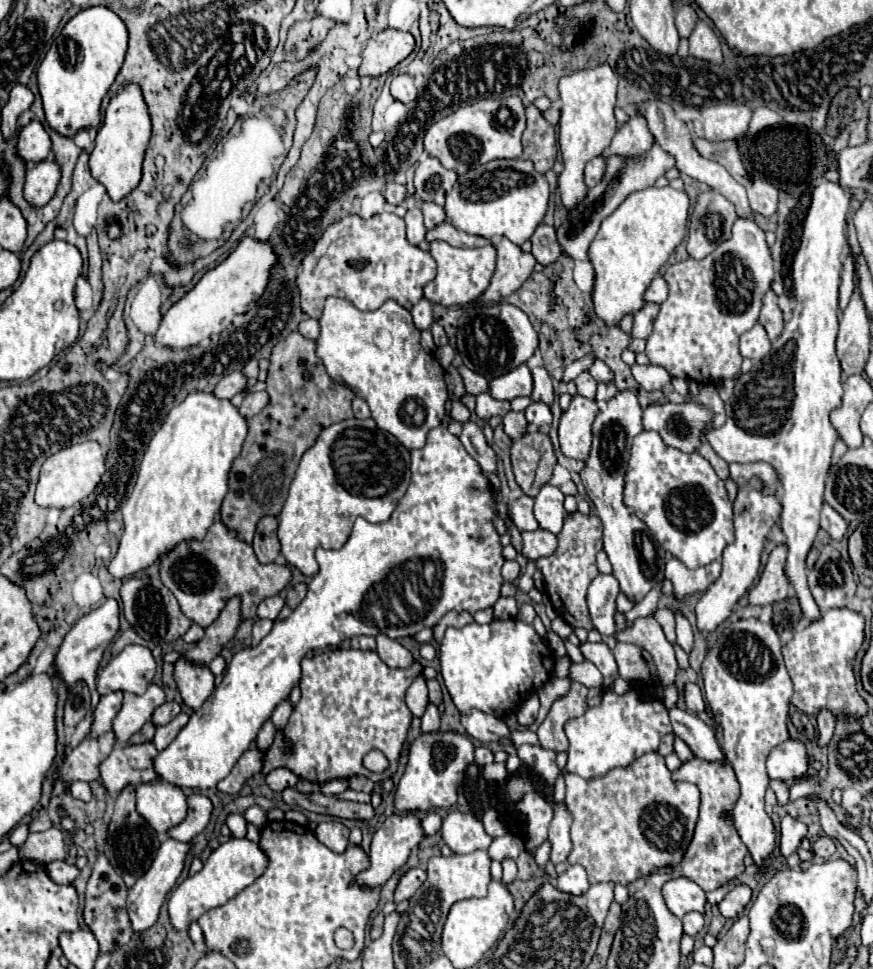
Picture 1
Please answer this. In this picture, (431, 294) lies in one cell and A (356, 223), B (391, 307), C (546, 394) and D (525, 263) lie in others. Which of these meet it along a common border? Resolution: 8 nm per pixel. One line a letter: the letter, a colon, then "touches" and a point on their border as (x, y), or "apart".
A: touches (435, 274)
B: apart
C: apart
D: touches (491, 276)

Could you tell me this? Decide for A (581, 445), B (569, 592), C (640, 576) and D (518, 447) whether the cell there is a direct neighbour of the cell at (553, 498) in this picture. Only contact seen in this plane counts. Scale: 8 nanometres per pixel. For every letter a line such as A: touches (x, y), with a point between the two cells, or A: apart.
A: apart
B: touches (562, 524)
C: apart
D: touches (540, 489)

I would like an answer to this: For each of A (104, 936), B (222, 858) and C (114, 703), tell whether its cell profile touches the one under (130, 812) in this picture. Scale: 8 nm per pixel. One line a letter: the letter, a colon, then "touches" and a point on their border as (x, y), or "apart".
A: touches (115, 870)
B: apart
C: apart

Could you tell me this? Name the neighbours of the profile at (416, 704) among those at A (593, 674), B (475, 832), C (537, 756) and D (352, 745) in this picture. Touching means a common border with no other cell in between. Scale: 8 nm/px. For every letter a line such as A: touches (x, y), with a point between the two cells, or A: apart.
A: apart
B: apart
C: apart
D: touches (405, 694)

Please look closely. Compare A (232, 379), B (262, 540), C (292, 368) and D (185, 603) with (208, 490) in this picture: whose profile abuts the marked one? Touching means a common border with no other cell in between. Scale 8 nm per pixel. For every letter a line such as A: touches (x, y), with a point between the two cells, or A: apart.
A: touches (219, 396)
B: apart
C: touches (231, 466)
D: touches (190, 539)

